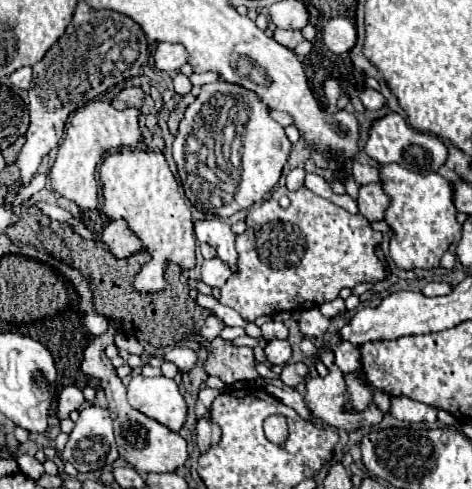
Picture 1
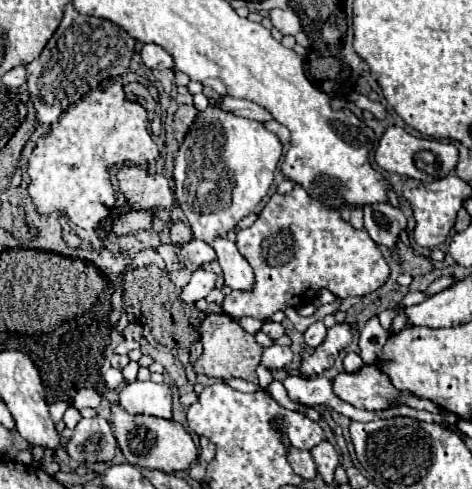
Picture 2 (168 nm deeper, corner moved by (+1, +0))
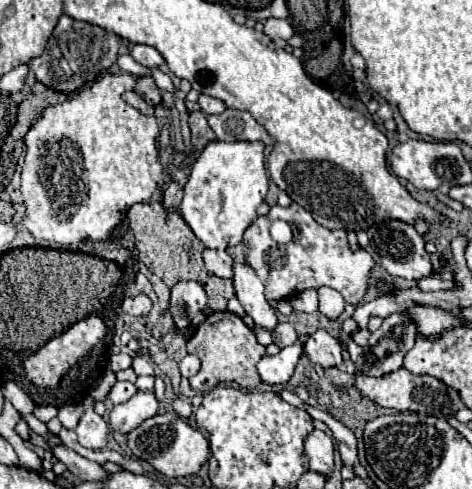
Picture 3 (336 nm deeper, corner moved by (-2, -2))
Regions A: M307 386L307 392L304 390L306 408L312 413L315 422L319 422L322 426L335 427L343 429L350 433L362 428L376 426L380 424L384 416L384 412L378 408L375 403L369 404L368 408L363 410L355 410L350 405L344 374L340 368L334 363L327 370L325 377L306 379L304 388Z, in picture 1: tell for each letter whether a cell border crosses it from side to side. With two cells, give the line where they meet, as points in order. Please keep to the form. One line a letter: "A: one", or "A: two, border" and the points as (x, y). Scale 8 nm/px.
A: one

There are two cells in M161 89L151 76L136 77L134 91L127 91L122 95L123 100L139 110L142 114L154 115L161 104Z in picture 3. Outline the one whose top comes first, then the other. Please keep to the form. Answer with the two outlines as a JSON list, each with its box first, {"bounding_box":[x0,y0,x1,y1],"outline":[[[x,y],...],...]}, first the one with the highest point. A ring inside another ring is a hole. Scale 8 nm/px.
[{"bounding_box":[134,76,164,109],"outline":[[[151,76],[136,77],[134,92],[143,97],[143,99],[151,104],[151,106],[155,107],[155,109],[159,108],[158,104],[161,104],[161,96],[164,97],[164,94],[161,89],[158,88],[155,79]]]},{"bounding_box":[122,91,156,115],"outline":[[[127,91],[122,95],[123,100],[139,110],[142,114],[146,115],[154,115],[156,114],[155,107],[151,106],[151,104],[147,103],[143,97],[136,94],[134,91]]]}]

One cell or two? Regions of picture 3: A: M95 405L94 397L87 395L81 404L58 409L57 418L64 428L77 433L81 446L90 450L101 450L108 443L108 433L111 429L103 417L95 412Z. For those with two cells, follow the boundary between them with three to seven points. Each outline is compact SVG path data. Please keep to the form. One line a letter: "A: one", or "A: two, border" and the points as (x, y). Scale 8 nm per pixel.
A: two, border (81, 403), (82, 414), (74, 429)

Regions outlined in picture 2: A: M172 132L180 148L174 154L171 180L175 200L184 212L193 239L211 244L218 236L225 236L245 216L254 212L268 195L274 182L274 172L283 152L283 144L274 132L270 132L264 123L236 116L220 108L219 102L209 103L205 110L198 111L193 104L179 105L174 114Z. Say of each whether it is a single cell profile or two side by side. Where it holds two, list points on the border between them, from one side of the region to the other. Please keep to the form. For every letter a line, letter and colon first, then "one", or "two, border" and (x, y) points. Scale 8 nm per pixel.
A: two, border (199, 111), (180, 140), (180, 143)

